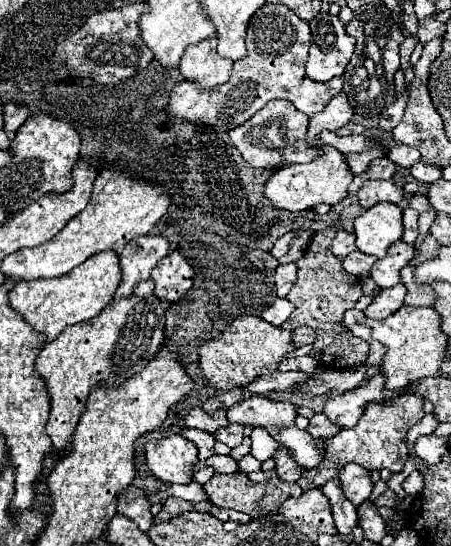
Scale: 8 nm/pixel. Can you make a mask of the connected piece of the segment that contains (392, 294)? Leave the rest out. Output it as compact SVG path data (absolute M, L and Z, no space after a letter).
M399 282L387 290L381 290L373 302L363 310L363 314L367 318L387 318L391 316L393 312L397 312L403 302L405 302L405 294L407 294L407 288Z

